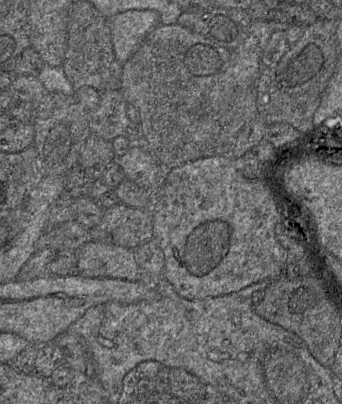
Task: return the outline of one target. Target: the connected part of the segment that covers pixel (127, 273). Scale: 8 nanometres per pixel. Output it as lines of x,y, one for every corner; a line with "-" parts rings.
90,240
77,250
77,274
128,281
148,280
136,262
132,249

